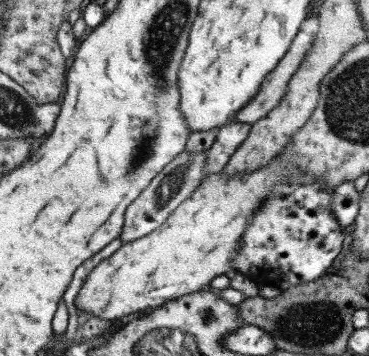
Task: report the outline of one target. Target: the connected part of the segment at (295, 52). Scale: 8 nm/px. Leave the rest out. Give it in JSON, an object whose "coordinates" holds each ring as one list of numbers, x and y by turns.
{"coordinates":[[299,31,292,39,289,50,260,83,258,93,238,112,235,112,232,121,222,123,222,127,228,126,228,124,233,122,240,122,240,124,248,124,250,126,260,120,270,109,273,109,286,92,290,77,299,68,298,65,305,57,306,51,309,51,312,42,310,34]]}

